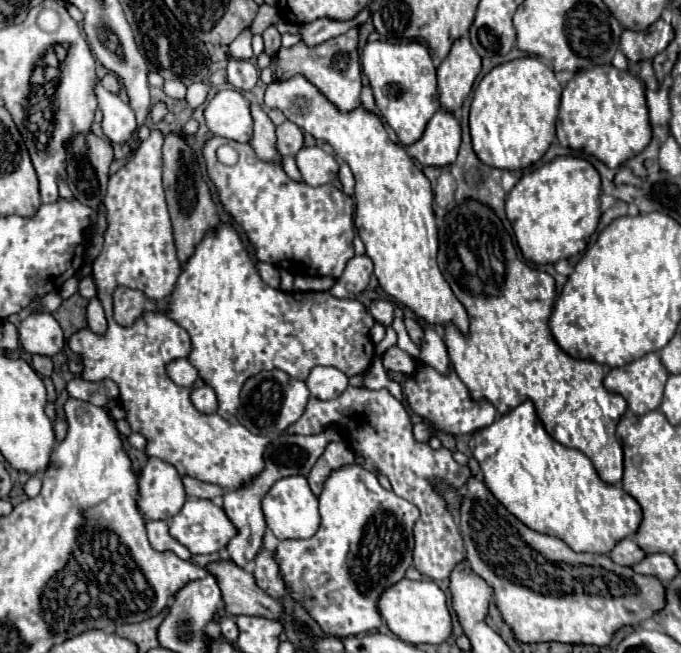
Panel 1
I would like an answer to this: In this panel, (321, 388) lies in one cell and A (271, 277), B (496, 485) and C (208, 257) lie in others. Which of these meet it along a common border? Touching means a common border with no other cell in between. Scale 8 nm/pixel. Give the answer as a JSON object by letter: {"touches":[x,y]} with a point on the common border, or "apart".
{"A":"apart","B":"apart","C":{"touches":[326,365]}}

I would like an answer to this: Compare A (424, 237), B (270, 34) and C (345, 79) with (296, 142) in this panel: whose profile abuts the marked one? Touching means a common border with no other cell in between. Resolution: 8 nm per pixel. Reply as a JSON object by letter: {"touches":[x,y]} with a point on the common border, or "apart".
{"A":{"touches":[295,123]},"B":"apart","C":"apart"}

